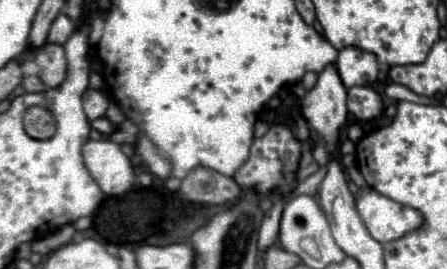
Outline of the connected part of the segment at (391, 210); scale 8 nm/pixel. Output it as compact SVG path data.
M369 188L357 196L357 210L369 234L381 244L399 240L423 224L423 214L419 210L403 206Z

